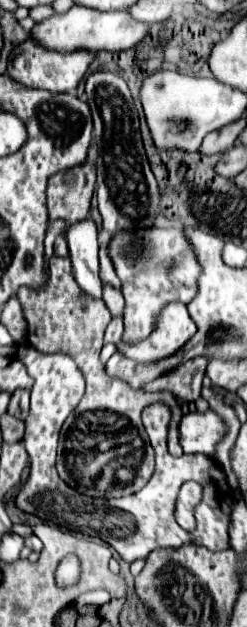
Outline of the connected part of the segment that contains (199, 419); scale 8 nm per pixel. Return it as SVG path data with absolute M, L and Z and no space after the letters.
M195 410L183 416L179 424L179 434L181 434L181 446L185 452L201 452L217 460L215 448L221 442L221 438L227 434L227 426L217 412Z

